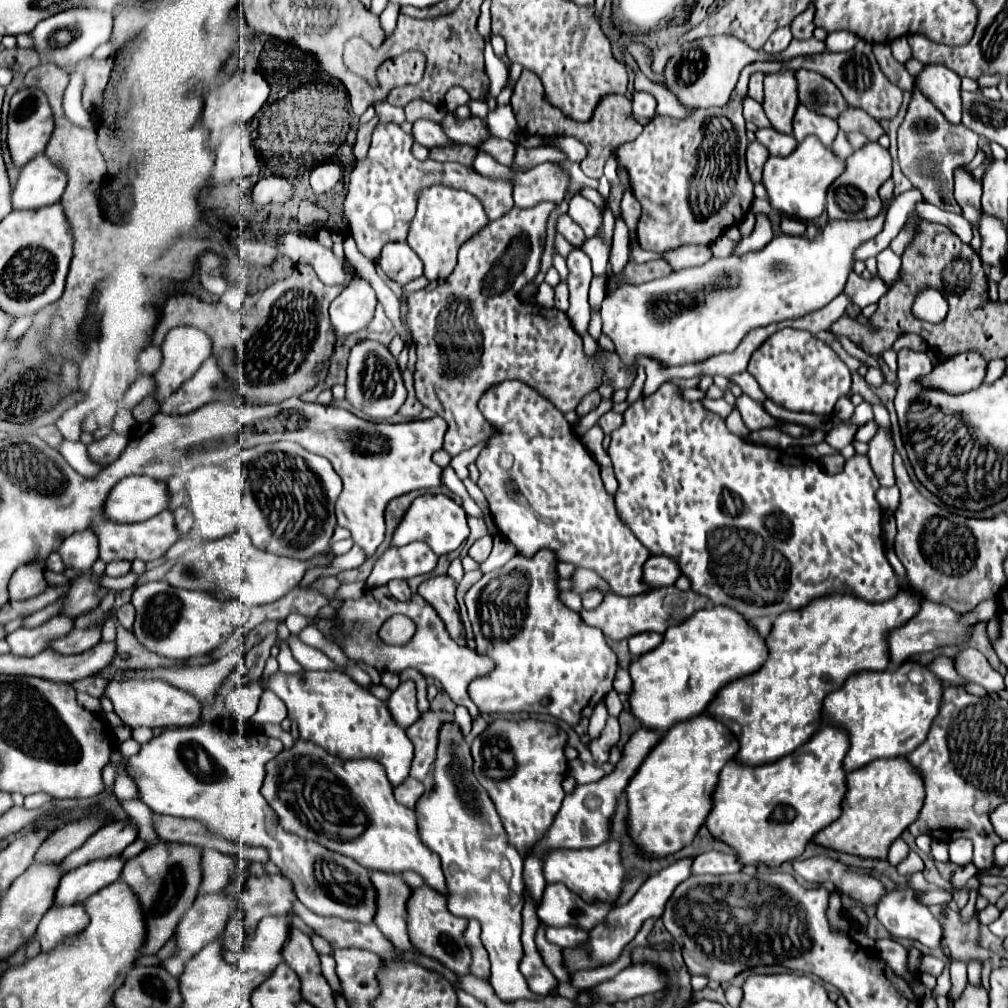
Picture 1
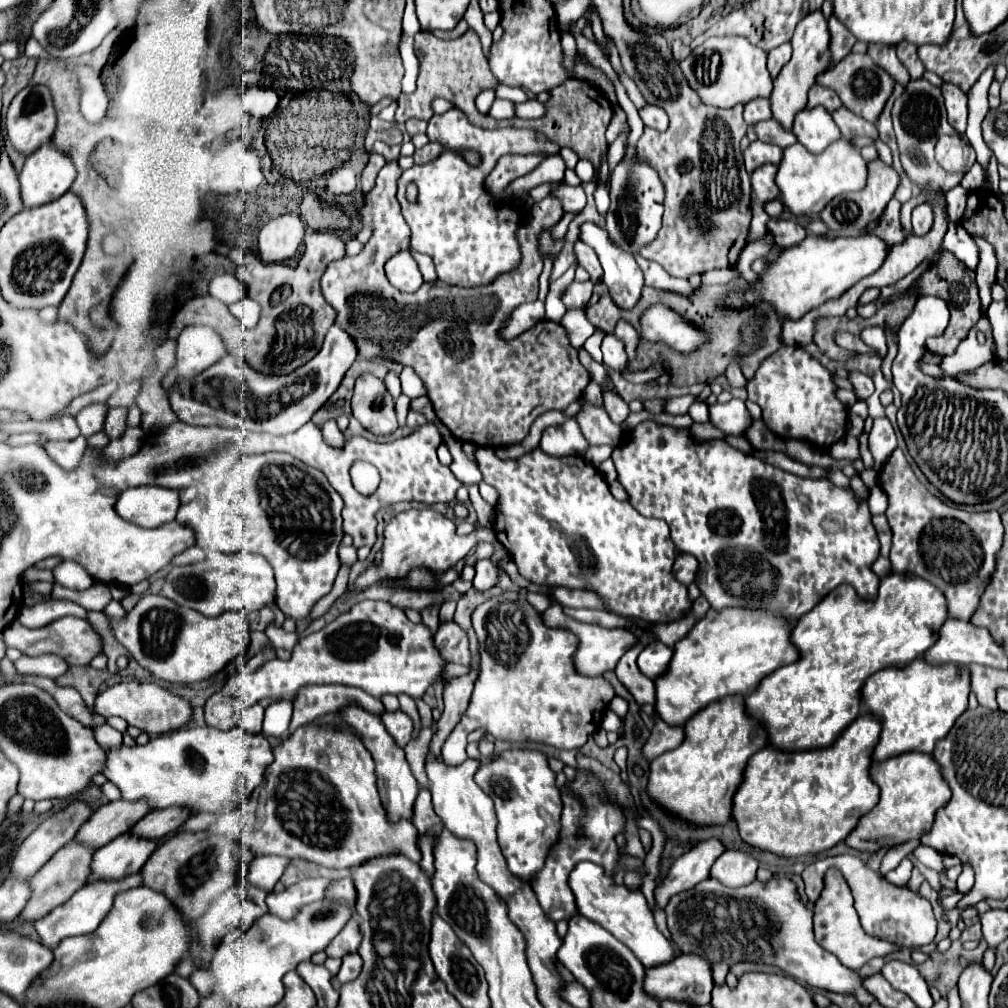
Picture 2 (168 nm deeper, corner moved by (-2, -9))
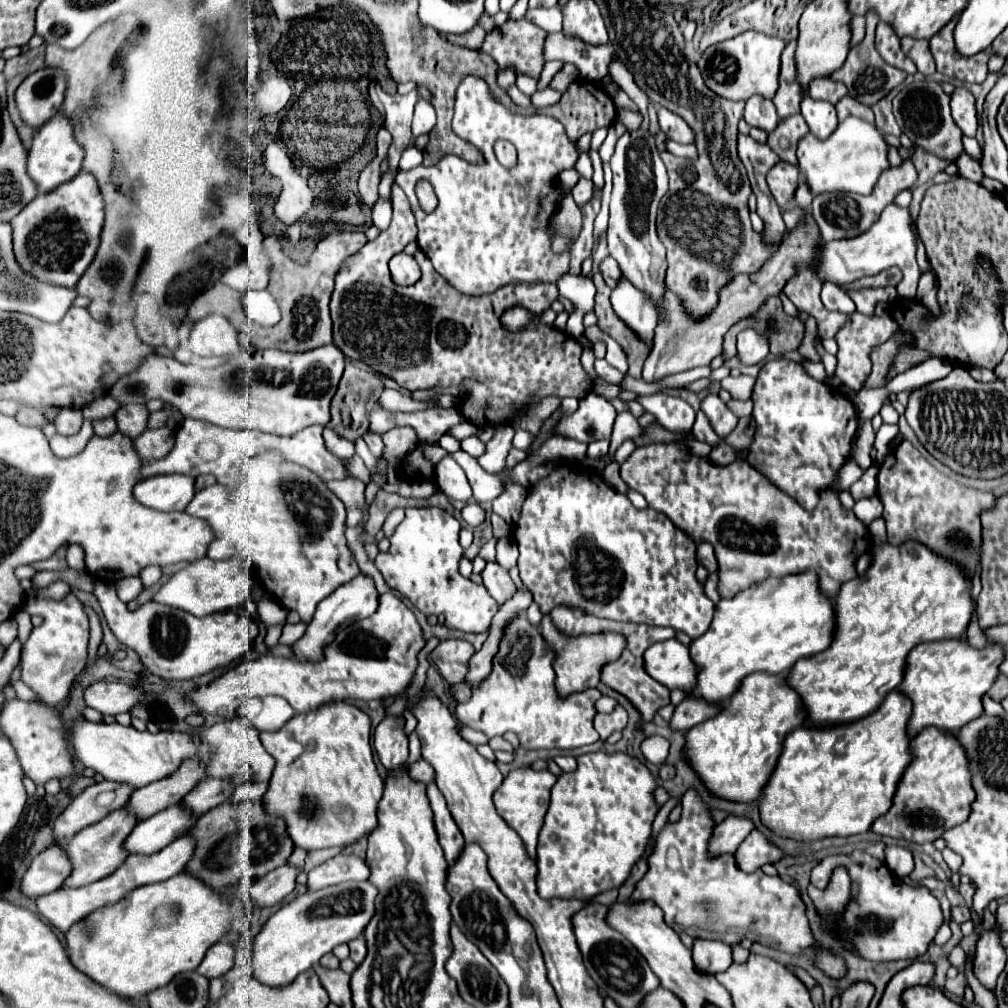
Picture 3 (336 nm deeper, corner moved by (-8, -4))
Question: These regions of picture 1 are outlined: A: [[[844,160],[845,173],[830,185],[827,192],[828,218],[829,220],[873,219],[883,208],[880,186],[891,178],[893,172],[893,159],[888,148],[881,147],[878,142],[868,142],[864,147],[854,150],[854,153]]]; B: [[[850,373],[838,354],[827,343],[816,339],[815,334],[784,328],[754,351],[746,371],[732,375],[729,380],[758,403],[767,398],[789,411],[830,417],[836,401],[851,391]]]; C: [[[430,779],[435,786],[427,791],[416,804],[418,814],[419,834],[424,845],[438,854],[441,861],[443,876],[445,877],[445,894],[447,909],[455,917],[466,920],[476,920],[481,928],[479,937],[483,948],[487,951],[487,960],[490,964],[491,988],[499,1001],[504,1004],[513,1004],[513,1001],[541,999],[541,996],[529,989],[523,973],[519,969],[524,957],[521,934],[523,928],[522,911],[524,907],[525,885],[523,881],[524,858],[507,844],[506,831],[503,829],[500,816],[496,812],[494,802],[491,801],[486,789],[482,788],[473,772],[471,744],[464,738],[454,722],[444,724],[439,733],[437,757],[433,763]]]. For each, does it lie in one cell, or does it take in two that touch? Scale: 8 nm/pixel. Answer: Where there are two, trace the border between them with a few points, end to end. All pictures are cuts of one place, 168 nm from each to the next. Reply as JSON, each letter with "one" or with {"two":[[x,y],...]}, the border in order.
{"A":"one","B":{"two":[[747,369],[747,372],[755,380],[765,397]]},"C":"one"}

